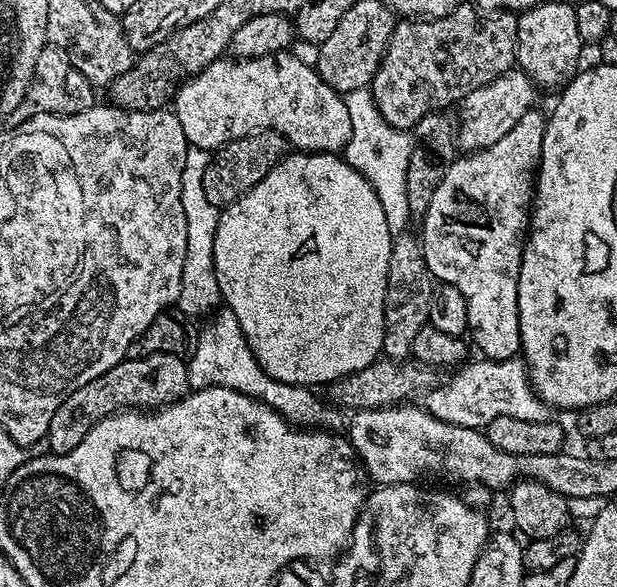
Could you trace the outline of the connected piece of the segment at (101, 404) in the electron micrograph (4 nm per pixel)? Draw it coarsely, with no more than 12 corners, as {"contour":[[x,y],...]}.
{"contour":[[136,354],[54,410],[66,454],[121,406],[155,410],[189,391],[185,357]]}

